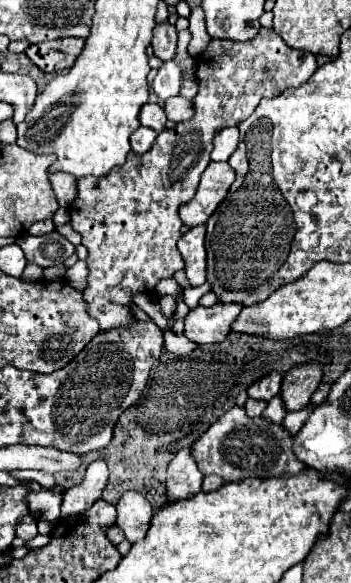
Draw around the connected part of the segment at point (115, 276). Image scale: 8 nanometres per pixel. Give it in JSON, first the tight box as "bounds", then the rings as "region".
{"bounds":[70,28,318,330],"region":[[[260,28],[258,36],[252,38],[250,42],[230,42],[230,40],[212,40],[206,48],[204,54],[198,58],[198,94],[194,98],[196,114],[186,120],[176,124],[172,130],[166,130],[158,134],[152,150],[146,154],[134,154],[130,152],[128,160],[124,166],[116,168],[114,172],[108,172],[102,178],[94,176],[84,176],[78,180],[78,196],[70,204],[70,224],[72,228],[82,236],[82,244],[88,248],[88,286],[82,292],[84,300],[88,304],[88,312],[94,320],[98,320],[100,330],[110,330],[110,328],[122,328],[130,326],[136,316],[130,310],[134,304],[136,294],[148,294],[154,298],[154,288],[158,280],[164,278],[174,278],[178,270],[184,270],[184,260],[176,248],[178,238],[182,236],[182,220],[178,216],[180,206],[190,200],[198,188],[200,174],[210,162],[210,152],[212,152],[212,140],[214,136],[226,128],[226,126],[238,126],[242,120],[246,120],[258,102],[266,96],[278,96],[288,88],[302,86],[318,68],[316,66],[316,56],[310,52],[294,50],[288,48],[288,44],[274,32]]]}

